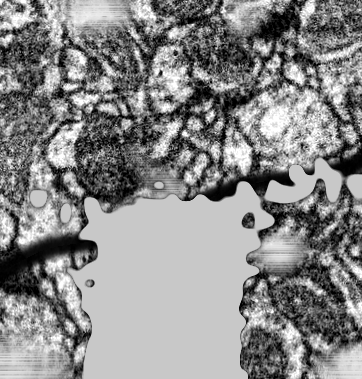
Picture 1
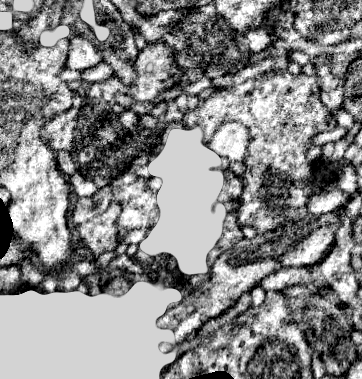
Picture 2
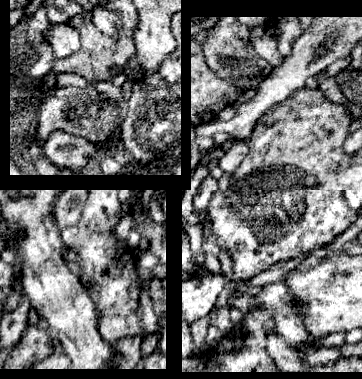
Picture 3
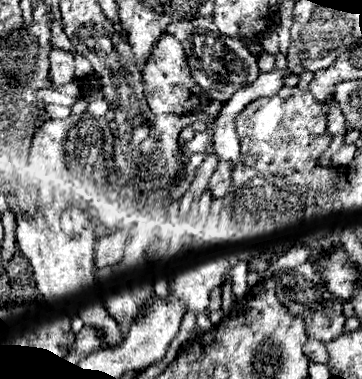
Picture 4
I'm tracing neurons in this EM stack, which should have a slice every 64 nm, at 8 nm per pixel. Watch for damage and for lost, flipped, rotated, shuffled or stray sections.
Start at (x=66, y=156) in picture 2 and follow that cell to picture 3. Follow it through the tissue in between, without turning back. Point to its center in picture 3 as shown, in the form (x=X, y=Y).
(x=68, y=152)

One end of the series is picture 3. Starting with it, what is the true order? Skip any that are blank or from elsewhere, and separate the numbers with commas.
3, 4, 1, 2

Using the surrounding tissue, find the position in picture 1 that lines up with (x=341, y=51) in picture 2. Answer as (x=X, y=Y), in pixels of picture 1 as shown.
(x=348, y=67)

